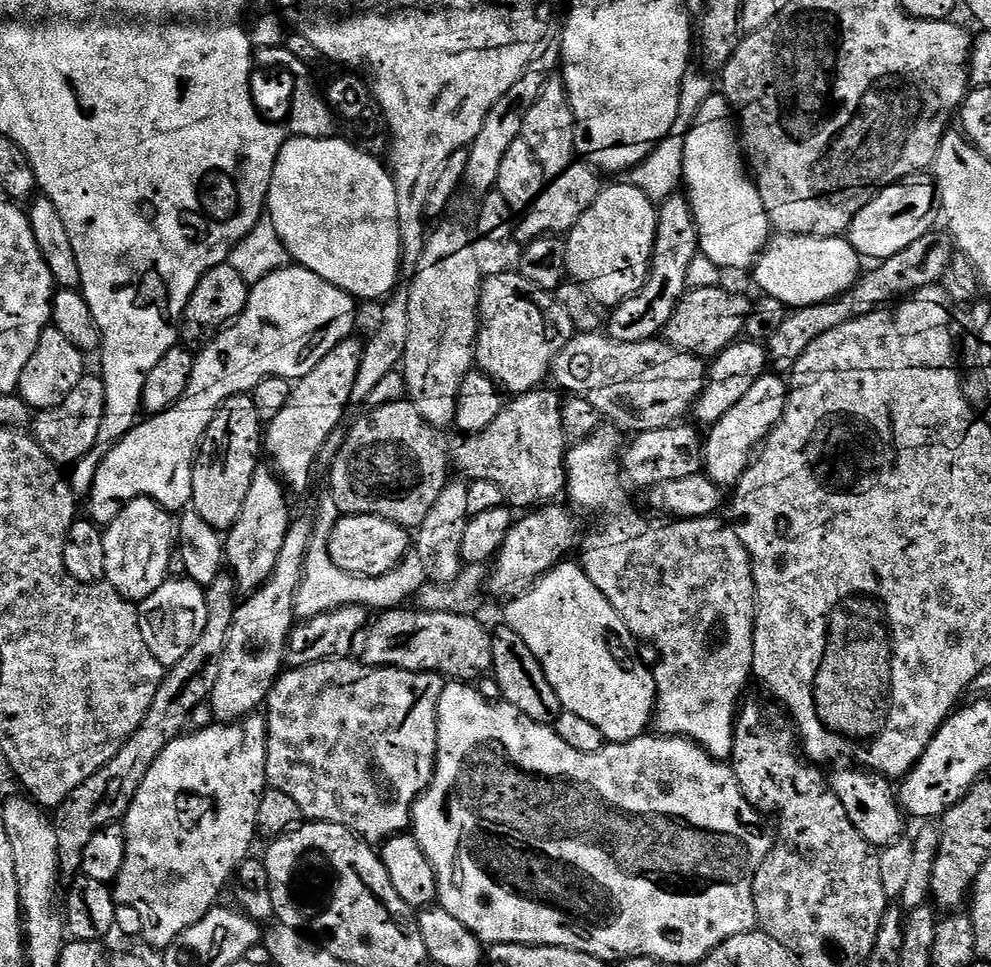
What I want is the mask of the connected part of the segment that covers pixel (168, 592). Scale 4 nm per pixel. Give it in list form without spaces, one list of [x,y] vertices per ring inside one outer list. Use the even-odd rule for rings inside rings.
[[[169,578],[150,594],[150,598],[139,601],[142,638],[146,638],[150,654],[154,654],[160,664],[171,666],[179,662],[192,649],[194,642],[198,642],[202,630],[206,630],[208,603],[204,593],[205,589],[192,580]]]

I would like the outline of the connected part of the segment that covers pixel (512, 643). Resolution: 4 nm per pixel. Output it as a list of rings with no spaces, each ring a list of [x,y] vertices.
[[[500,626],[500,629],[495,629],[492,662],[494,673],[496,672],[496,684],[504,695],[501,697],[518,710],[522,710],[522,714],[526,714],[532,720],[551,725],[562,711],[558,694],[554,686],[550,686],[544,667],[534,656],[534,651],[530,650],[526,642],[510,627]]]

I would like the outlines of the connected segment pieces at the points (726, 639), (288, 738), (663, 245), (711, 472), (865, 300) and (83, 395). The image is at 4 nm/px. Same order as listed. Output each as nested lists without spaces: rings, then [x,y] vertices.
[[[607,426],[597,428],[595,434],[587,436],[585,440],[575,441],[568,450],[568,459],[566,461],[568,465],[566,496],[569,496],[573,500],[571,503],[577,509],[589,508],[592,512],[609,512],[612,515],[597,532],[592,532],[589,536],[587,533],[583,537],[583,570],[590,580],[598,586],[598,590],[602,590],[602,594],[606,595],[613,606],[624,616],[625,624],[627,624],[633,635],[641,641],[649,640],[660,651],[661,660],[657,664],[654,664],[657,694],[656,714],[654,717],[655,731],[663,734],[665,737],[683,736],[689,740],[695,740],[711,756],[716,757],[718,760],[727,761],[731,757],[732,747],[734,746],[736,718],[738,709],[742,704],[740,695],[743,694],[748,680],[751,681],[753,679],[752,659],[754,658],[754,626],[756,625],[756,587],[754,586],[754,578],[752,577],[752,559],[746,550],[746,546],[738,538],[735,528],[732,527],[727,519],[720,520],[721,517],[719,515],[703,516],[702,518],[694,518],[693,520],[668,518],[665,519],[666,522],[663,524],[660,521],[663,519],[660,518],[647,520],[646,517],[639,516],[636,512],[620,512],[620,504],[624,504],[628,500],[627,494],[624,493],[625,481],[622,479],[622,464],[618,459],[621,452],[622,443],[620,444],[619,430],[616,428],[607,428]]]
[[[352,658],[319,660],[316,664],[306,664],[295,670],[281,671],[276,677],[276,683],[268,691],[266,701],[269,785],[290,794],[294,802],[302,806],[305,821],[340,824],[356,833],[360,839],[369,842],[383,842],[389,840],[391,836],[407,833],[412,823],[412,808],[416,804],[416,799],[428,789],[436,772],[436,747],[439,742],[438,702],[442,698],[445,683],[445,677],[439,672],[411,672],[405,668],[385,668],[363,662],[355,664]]]
[[[677,194],[666,198],[656,213],[656,246],[652,251],[652,269],[648,281],[636,296],[626,298],[611,309],[606,320],[607,335],[622,342],[655,340],[663,333],[666,322],[674,314],[678,302],[689,291],[690,264],[700,252],[700,230],[692,201],[687,195]]]
[[[765,374],[750,386],[750,390],[742,397],[742,402],[738,402],[729,410],[717,424],[711,425],[704,442],[704,463],[706,465],[706,475],[716,484],[721,486],[734,486],[740,481],[740,475],[746,471],[754,453],[767,440],[768,435],[776,429],[776,423],[782,418],[784,407],[788,404],[789,385],[785,377],[780,374]]]
[[[930,230],[922,238],[918,238],[918,242],[910,242],[906,250],[898,250],[898,254],[879,261],[873,267],[876,268],[873,272],[865,271],[850,291],[843,292],[840,296],[835,296],[834,299],[821,304],[789,311],[786,322],[782,322],[782,327],[774,330],[772,337],[766,341],[771,367],[780,374],[791,373],[798,358],[802,358],[806,346],[822,338],[826,330],[835,330],[845,322],[854,322],[854,318],[862,318],[881,306],[891,305],[897,298],[914,294],[919,288],[939,285],[940,279],[943,276],[945,278],[952,265],[952,256],[957,252],[958,249],[947,231]]]
[[[85,374],[82,382],[70,390],[66,402],[53,408],[37,411],[34,416],[36,441],[54,463],[61,466],[77,464],[98,442],[98,432],[102,426],[102,414],[106,410],[106,386],[96,374]]]

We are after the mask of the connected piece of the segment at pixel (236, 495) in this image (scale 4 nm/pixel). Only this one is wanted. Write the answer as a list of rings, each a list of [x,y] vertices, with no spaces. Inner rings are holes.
[[[251,395],[231,396],[218,409],[200,444],[196,467],[192,469],[194,486],[191,507],[202,518],[206,518],[210,526],[227,530],[234,526],[234,522],[238,522],[238,514],[242,514],[242,502],[246,502],[246,493],[250,491],[250,482],[254,478],[254,470],[261,463],[260,452],[262,456],[265,436],[265,425]]]

